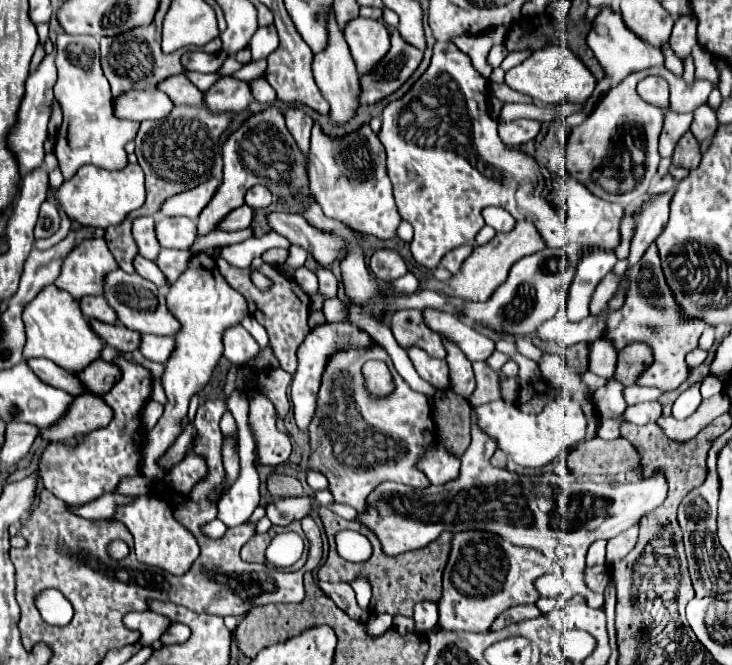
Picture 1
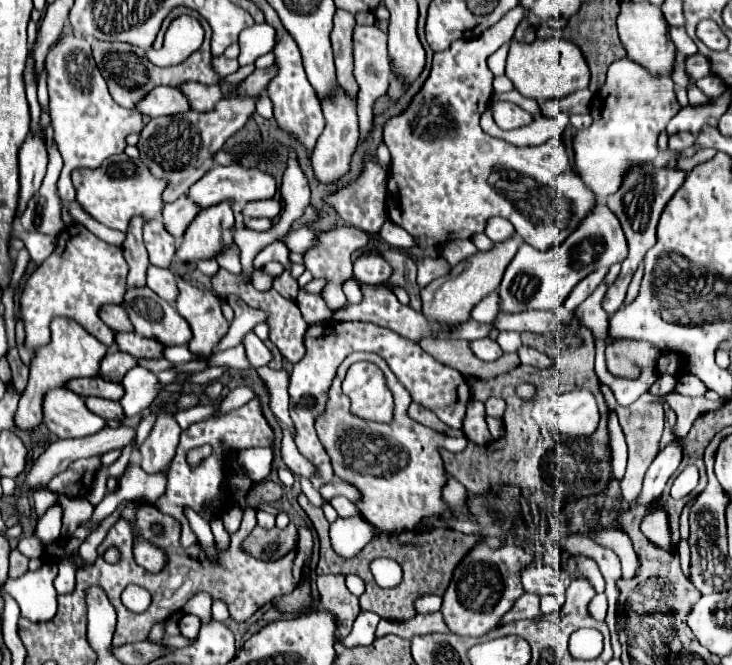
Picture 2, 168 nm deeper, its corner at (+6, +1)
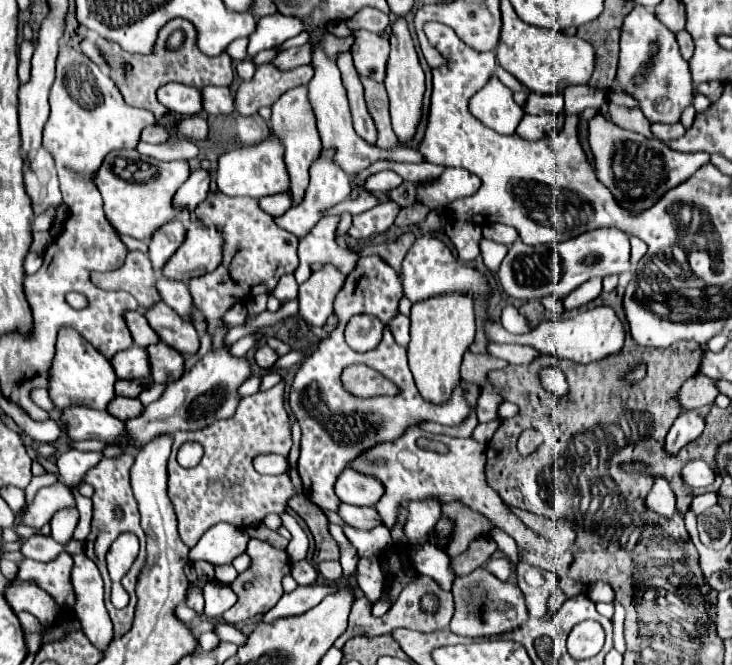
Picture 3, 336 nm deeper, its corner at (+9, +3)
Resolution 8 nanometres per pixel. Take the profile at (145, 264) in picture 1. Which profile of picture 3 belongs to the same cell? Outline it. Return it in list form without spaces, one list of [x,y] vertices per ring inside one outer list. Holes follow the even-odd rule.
[[[163,275],[157,277],[157,291],[163,297],[163,301],[175,309],[183,319],[191,317],[193,311],[193,297],[189,293],[187,283],[175,283],[171,279],[165,279]]]

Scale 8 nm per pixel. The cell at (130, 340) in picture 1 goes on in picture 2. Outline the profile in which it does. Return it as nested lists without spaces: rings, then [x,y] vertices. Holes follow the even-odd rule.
[[[116,333],[116,345],[120,351],[132,355],[132,357],[160,357],[162,355],[162,343],[154,341],[154,339],[146,339],[140,337],[136,333]]]

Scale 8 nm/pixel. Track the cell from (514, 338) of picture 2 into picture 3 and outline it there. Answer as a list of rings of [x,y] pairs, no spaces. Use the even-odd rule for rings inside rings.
[[[505,305],[501,311],[501,323],[509,333],[527,333],[531,331],[527,319],[513,305]]]

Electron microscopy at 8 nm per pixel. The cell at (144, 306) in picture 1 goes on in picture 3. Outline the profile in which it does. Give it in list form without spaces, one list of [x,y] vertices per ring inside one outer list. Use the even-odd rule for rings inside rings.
[[[157,303],[151,311],[145,311],[145,315],[151,327],[159,331],[163,343],[185,357],[197,355],[199,335],[189,319],[179,319],[179,315],[175,315],[175,311],[171,311],[171,307],[167,307],[165,303]]]

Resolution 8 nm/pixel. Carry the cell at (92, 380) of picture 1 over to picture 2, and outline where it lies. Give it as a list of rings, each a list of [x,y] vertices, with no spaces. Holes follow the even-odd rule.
[[[122,351],[106,353],[106,357],[100,361],[98,377],[104,381],[120,383],[124,379],[126,371],[130,371],[132,367],[136,367],[136,359],[130,357],[128,353],[122,353]]]

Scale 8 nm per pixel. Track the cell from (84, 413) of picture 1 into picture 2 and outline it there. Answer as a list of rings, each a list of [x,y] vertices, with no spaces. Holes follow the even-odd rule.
[[[88,397],[86,399],[86,407],[94,413],[94,415],[98,415],[98,417],[102,417],[102,419],[116,419],[116,421],[120,421],[120,419],[124,419],[124,413],[122,413],[122,407],[120,407],[120,403],[114,403],[114,401],[108,401],[108,399],[100,399],[100,397]]]

